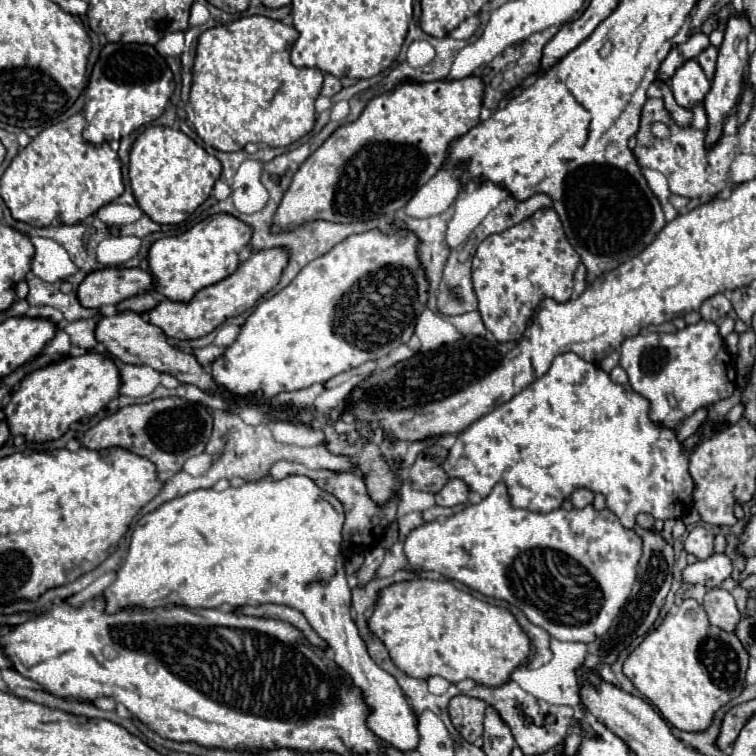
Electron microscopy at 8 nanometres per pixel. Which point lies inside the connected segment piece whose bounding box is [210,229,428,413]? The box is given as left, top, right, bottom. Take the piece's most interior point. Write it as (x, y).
(360, 301)

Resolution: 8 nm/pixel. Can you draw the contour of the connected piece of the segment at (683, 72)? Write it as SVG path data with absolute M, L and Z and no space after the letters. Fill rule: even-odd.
M692 59L676 71L676 75L670 81L670 87L672 87L676 103L684 109L692 109L694 105L702 103L702 99L706 97L706 93L712 87L712 83L706 79L698 61Z

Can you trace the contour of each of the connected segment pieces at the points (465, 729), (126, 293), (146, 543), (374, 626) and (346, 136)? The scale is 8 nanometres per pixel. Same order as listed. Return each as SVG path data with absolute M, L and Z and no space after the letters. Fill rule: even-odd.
M456 695L448 705L448 713L456 731L472 745L482 735L484 711L486 711L486 703L480 699L472 699L468 695Z
M104 267L84 277L78 287L82 307L96 309L100 305L116 305L122 299L144 293L152 287L152 275L144 269Z
M290 475L288 479L280 481L260 479L254 483L230 485L222 493L214 489L192 491L138 519L138 525L132 531L128 555L116 571L116 581L102 593L106 599L106 613L118 613L128 607L156 609L174 605L188 609L220 605L242 607L260 603L280 603L294 607L304 613L310 627L334 651L336 665L342 667L352 679L354 687L362 691L364 703L368 707L368 729L380 741L402 753L414 751L420 741L416 715L408 707L408 701L396 679L372 661L366 641L360 637L356 623L350 617L352 593L346 583L344 559L340 553L342 523L342 503L334 495L322 491L312 479L302 475Z
M422 579L422 581L404 581L392 587L386 587L380 593L380 599L372 617L368 619L368 627L386 645L392 661L406 675L418 677L418 679L440 675L450 683L472 679L478 685L500 687L510 681L514 669L518 669L528 661L530 649L532 649L532 641L528 639L528 635L518 625L516 617L506 607L480 601L446 581Z
M466 77L466 79L460 79L460 81L448 81L448 79L442 79L442 81L432 81L432 83L402 83L398 85L394 91L388 91L388 93L382 93L378 97L374 97L366 109L362 111L360 119L354 121L354 123L348 123L348 125L342 125L338 127L302 165L300 169L294 173L292 177L292 183L288 187L288 191L284 193L282 197L282 203L274 215L274 223L272 223L272 233L282 233L282 231L290 231L302 223L308 223L308 221L316 221L316 219L322 219L322 221L332 221L332 223L358 223L358 221L368 221L368 219L376 219L376 217L382 217L382 215L394 215L400 207L404 207L404 203L408 203L408 199L424 185L428 183L428 179L432 179L438 169L442 167L442 163L446 161L446 151L448 151L448 143L452 139L458 139L460 135L468 133L472 127L478 125L480 121L480 107L482 107L482 93L484 93L484 83L480 77Z

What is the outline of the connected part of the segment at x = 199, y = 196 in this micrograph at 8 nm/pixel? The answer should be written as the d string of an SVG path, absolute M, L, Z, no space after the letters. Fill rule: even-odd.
M152 125L146 131L138 135L138 139L132 145L130 151L130 185L132 193L138 201L138 207L154 221L160 225L176 225L186 221L186 215L194 213L210 195L214 183L220 179L222 167L216 157L206 153L196 141L192 141L188 135L182 131L176 131L172 127L162 127L162 125Z

